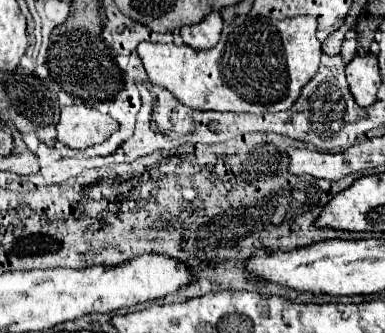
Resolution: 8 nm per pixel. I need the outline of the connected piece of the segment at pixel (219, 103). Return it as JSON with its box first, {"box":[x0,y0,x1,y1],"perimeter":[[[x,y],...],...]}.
{"box":[137,16,321,112],"perimeter":[[[237,16],[231,24],[225,24],[221,40],[211,50],[193,50],[189,46],[175,44],[151,44],[141,42],[137,54],[143,60],[149,82],[169,90],[181,104],[193,110],[215,110],[215,112],[281,112],[289,110],[299,98],[301,88],[315,76],[321,60],[321,42],[315,36],[317,20],[313,16],[297,16],[287,20],[269,20],[269,18],[251,18]]]}

